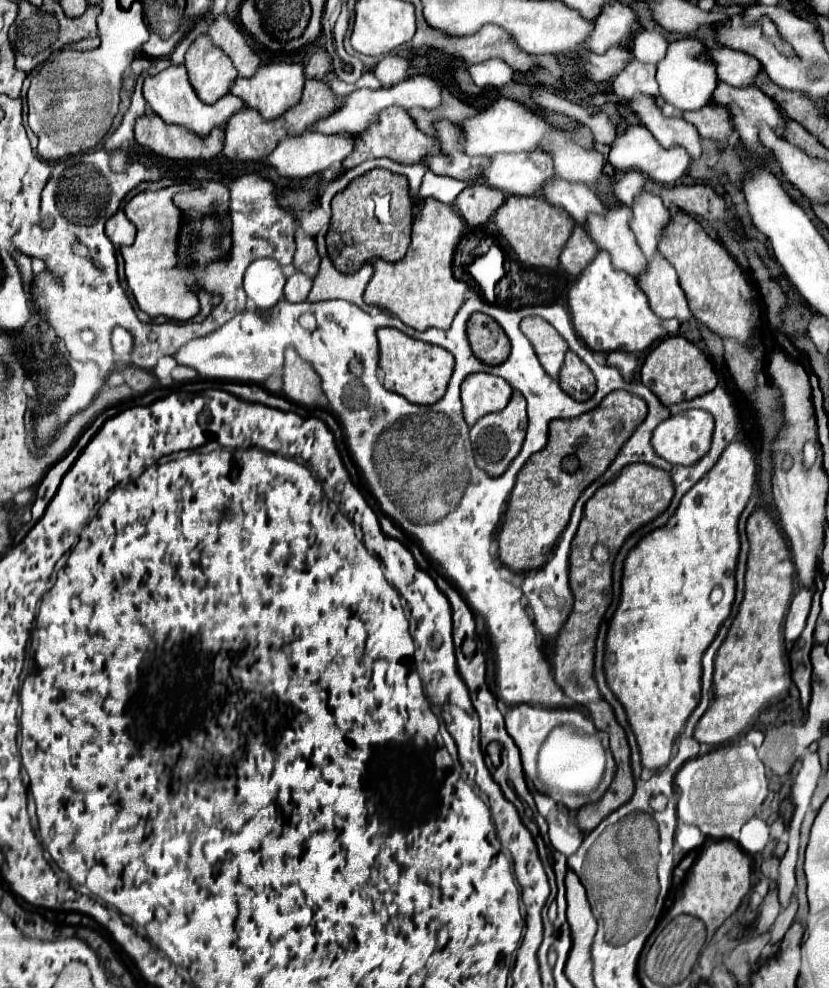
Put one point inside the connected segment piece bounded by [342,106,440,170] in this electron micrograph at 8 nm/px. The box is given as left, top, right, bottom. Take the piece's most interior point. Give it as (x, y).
(395, 136)

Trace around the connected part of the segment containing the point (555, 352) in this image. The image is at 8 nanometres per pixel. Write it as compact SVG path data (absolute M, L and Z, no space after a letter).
M528 316L520 322L522 334L530 340L536 350L536 356L546 370L548 376L558 378L558 370L564 362L564 354L568 352L568 344L564 338L540 316Z

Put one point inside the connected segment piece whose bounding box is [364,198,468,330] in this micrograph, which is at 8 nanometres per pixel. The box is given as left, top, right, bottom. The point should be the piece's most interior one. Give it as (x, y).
(420, 289)

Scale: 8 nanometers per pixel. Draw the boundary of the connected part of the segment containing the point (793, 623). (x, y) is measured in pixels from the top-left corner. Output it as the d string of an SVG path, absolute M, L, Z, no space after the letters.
M802 588L794 596L794 600L790 604L790 610L788 610L788 616L786 616L786 626L784 626L786 642L798 640L798 636L802 634L802 630L806 626L806 618L810 614L810 604L812 604L812 592Z

